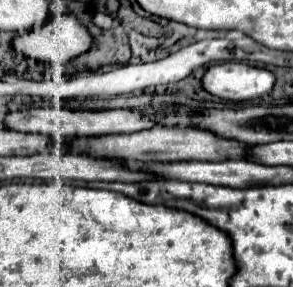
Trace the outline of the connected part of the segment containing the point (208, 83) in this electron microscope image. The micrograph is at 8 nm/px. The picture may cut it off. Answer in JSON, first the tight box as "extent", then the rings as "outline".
{"extent":[201,62,275,102],"outline":[[[245,62],[213,64],[201,76],[201,86],[213,96],[241,102],[271,92],[275,76],[264,67]]]}

